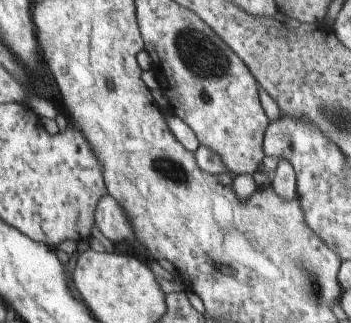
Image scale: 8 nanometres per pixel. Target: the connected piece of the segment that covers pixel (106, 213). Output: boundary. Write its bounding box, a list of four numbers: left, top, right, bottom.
[93,193,132,243]

